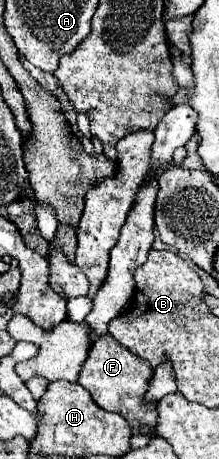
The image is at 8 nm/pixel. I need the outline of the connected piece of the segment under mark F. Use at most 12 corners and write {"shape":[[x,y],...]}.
{"shape":[[97,338],[79,374],[99,408],[155,434],[153,370]]}

